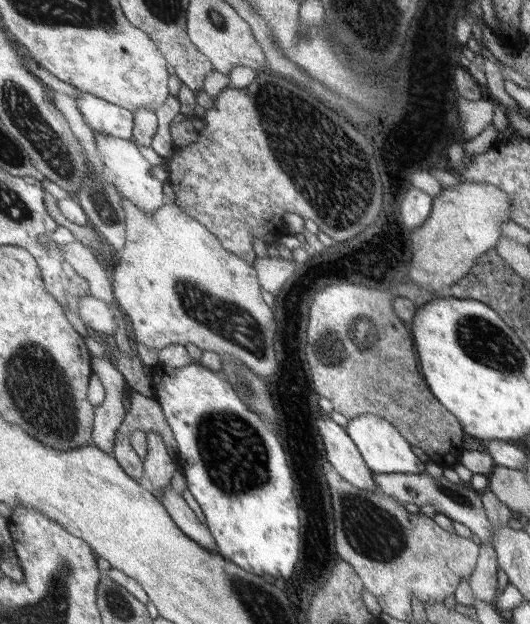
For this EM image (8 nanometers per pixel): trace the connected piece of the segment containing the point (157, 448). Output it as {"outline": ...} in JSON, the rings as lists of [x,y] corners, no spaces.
{"outline":[[[157,432],[146,433],[148,454],[143,461],[146,476],[152,483],[152,494],[162,498],[162,490],[172,486],[172,478],[176,472],[175,460],[170,458],[168,448],[162,442],[162,436]]]}

